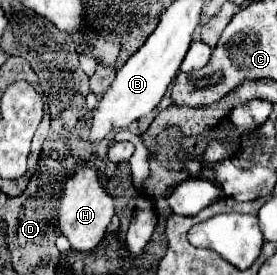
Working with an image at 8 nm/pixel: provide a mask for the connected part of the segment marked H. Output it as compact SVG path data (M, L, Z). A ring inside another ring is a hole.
M80 168L74 176L68 178L58 210L58 226L62 234L70 240L72 250L92 252L104 240L112 216L114 216L114 200L106 192L106 188L98 182L98 172L94 172L92 168Z

